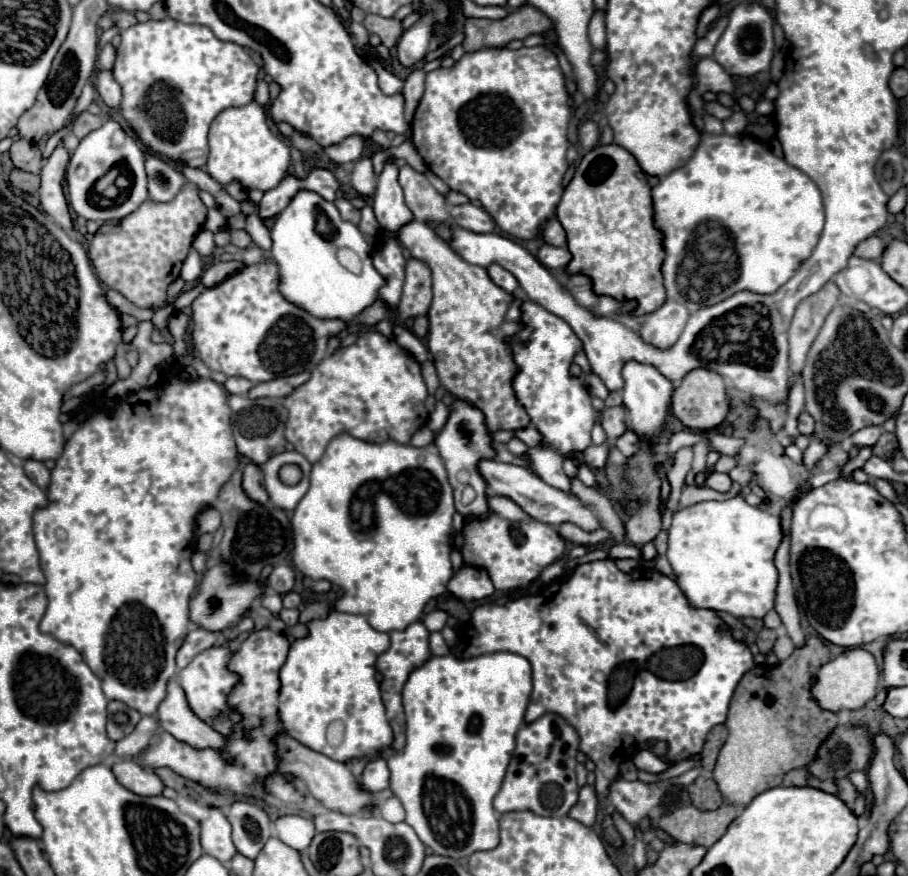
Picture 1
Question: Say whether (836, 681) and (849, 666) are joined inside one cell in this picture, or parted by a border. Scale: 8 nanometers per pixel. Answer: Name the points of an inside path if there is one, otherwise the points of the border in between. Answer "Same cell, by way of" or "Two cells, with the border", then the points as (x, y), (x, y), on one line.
Same cell, by way of (842, 674)

